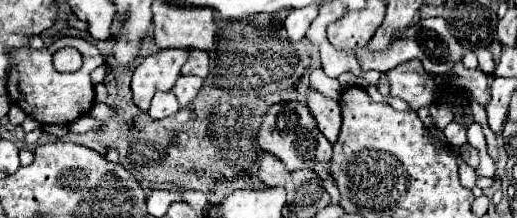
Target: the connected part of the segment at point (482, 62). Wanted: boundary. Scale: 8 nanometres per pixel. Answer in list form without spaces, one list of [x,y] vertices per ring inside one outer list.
[[[474,48],[472,51],[474,51],[478,57],[480,70],[486,72],[486,74],[492,74],[492,70],[495,69],[496,63],[488,48]]]

